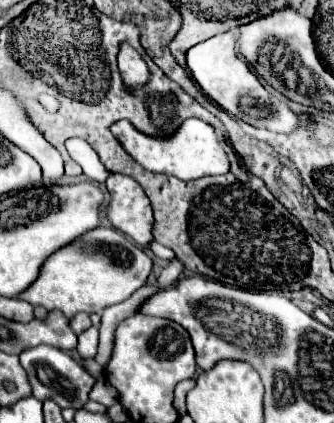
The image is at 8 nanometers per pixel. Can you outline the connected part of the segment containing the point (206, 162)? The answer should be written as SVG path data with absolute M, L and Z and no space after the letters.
M189 118L185 124L179 128L179 132L171 138L149 138L133 128L129 120L119 120L111 124L113 136L121 142L121 146L131 154L135 162L139 162L143 168L151 172L163 172L181 180L195 180L203 176L215 176L215 174L227 174L229 172L229 160L227 154L213 130L203 120Z

